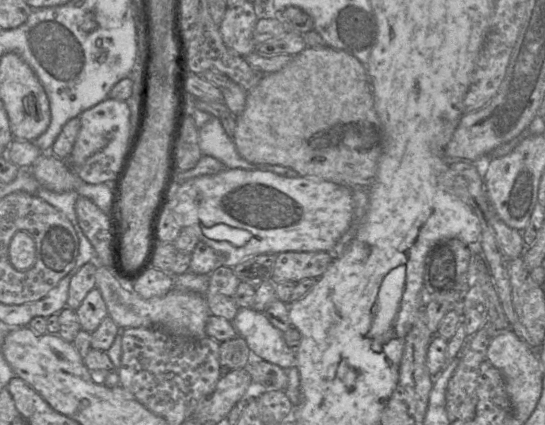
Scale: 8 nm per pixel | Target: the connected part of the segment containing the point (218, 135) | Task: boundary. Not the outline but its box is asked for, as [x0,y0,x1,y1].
[198,117,300,178]

